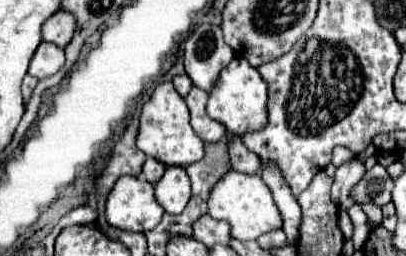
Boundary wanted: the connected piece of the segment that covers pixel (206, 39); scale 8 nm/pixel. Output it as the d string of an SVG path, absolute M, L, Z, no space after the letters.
M213 24L197 26L185 42L183 64L191 82L209 92L213 90L221 70L235 58L235 52L225 44L221 28Z

